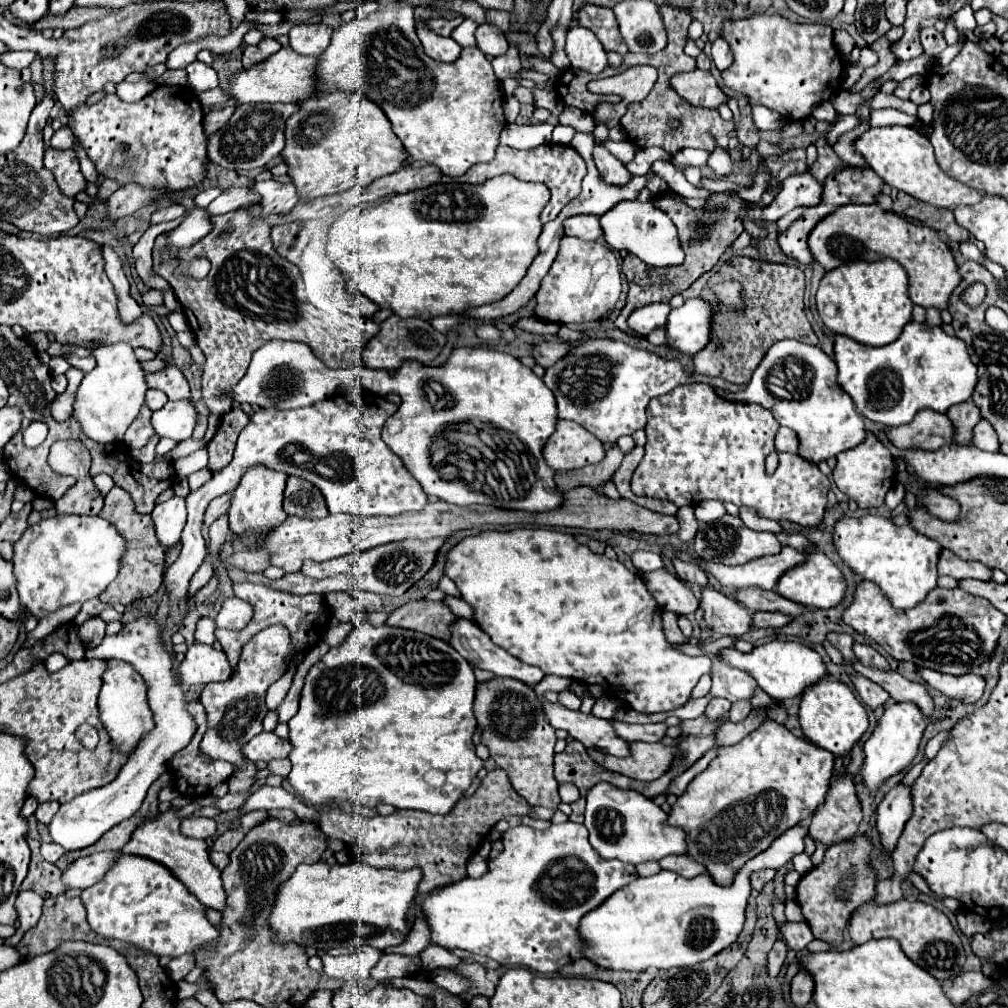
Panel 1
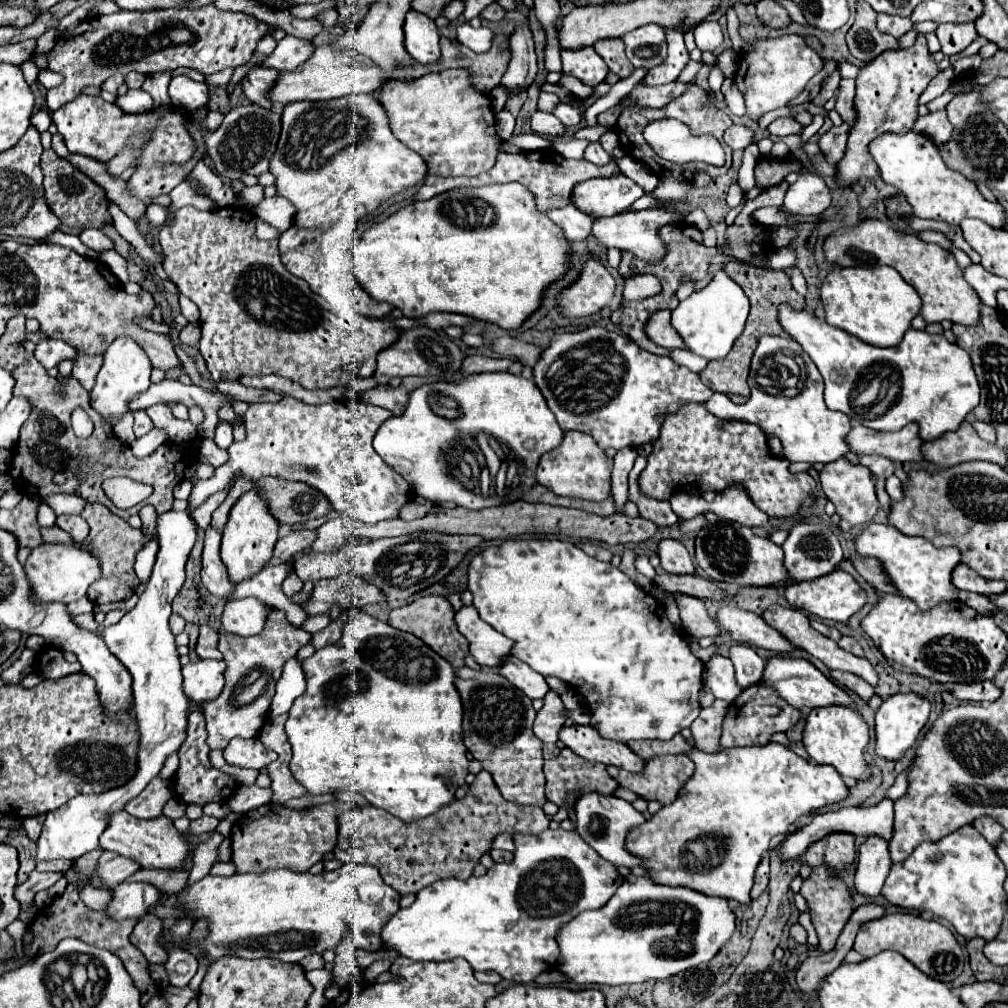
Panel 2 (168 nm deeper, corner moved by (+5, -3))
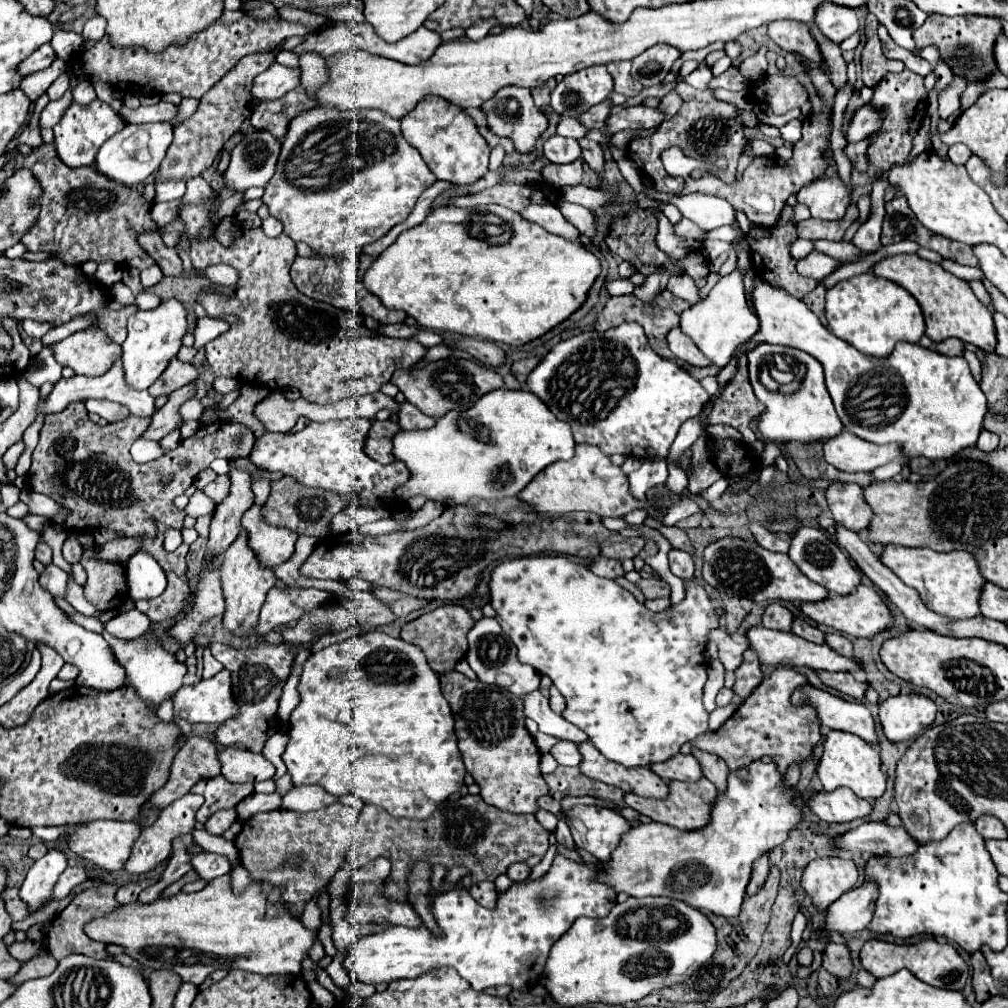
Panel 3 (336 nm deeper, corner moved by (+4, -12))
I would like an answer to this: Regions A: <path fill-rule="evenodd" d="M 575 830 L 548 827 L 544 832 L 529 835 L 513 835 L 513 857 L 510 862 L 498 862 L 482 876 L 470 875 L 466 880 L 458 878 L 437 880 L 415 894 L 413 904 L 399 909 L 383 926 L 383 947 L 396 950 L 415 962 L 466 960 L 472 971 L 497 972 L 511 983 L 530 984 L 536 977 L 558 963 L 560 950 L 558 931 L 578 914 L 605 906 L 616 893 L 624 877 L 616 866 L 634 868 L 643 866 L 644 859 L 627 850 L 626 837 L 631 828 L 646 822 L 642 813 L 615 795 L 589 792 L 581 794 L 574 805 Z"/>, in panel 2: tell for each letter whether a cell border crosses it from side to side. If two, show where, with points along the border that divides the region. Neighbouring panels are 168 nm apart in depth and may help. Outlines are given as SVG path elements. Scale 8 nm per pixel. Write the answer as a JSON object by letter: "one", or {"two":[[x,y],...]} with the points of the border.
{"A":{"two":[[575,830],[604,859],[607,859],[615,866]]}}

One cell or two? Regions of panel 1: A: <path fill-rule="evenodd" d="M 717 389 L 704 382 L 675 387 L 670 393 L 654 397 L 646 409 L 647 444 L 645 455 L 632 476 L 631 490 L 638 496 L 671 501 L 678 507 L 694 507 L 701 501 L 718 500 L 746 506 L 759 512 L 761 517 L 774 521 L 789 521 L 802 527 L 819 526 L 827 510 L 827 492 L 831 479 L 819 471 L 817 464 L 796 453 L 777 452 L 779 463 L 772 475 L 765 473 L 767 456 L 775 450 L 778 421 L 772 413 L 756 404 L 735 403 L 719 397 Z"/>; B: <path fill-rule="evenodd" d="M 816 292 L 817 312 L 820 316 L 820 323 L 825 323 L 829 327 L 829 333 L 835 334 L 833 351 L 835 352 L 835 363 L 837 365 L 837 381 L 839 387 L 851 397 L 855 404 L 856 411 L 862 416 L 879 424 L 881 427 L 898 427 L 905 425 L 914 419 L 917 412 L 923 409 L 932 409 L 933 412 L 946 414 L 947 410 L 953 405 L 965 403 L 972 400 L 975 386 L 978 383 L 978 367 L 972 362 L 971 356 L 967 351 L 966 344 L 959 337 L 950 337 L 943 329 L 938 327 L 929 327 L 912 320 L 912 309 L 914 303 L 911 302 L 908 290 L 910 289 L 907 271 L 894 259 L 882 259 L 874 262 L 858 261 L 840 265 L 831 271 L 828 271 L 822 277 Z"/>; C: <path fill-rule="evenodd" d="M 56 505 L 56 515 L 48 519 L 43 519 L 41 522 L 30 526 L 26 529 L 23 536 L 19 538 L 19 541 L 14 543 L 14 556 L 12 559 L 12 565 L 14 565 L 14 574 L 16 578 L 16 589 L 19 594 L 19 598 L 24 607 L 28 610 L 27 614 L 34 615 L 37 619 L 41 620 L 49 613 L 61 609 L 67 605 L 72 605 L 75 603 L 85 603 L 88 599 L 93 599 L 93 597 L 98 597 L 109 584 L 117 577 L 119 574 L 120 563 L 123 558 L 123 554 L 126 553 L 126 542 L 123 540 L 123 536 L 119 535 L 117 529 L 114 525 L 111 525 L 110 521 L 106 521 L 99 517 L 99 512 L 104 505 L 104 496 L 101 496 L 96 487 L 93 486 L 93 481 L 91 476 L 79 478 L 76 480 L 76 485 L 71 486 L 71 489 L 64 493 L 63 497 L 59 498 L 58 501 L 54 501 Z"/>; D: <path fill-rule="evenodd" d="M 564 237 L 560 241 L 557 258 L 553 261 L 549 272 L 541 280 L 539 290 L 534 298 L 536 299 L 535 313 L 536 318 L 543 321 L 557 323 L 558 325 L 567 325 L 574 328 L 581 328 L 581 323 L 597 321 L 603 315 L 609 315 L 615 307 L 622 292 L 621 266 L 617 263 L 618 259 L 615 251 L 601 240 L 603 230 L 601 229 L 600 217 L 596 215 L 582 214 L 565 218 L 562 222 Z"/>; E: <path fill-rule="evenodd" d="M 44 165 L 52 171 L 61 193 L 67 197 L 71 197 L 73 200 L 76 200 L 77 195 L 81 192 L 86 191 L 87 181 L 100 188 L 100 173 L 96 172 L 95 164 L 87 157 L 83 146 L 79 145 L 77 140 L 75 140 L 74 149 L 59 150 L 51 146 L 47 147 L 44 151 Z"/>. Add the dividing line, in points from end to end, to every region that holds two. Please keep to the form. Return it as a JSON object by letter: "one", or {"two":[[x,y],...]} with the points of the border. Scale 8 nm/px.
{"A":"one","B":{"two":[[912,320],[894,340],[880,346],[870,346],[844,334],[837,333],[835,335]]},"C":{"two":[[57,514],[78,514],[98,516]]},"D":{"two":[[564,236],[575,236],[583,240],[600,240]]},"E":{"two":[[74,149],[80,172],[86,181]]}}

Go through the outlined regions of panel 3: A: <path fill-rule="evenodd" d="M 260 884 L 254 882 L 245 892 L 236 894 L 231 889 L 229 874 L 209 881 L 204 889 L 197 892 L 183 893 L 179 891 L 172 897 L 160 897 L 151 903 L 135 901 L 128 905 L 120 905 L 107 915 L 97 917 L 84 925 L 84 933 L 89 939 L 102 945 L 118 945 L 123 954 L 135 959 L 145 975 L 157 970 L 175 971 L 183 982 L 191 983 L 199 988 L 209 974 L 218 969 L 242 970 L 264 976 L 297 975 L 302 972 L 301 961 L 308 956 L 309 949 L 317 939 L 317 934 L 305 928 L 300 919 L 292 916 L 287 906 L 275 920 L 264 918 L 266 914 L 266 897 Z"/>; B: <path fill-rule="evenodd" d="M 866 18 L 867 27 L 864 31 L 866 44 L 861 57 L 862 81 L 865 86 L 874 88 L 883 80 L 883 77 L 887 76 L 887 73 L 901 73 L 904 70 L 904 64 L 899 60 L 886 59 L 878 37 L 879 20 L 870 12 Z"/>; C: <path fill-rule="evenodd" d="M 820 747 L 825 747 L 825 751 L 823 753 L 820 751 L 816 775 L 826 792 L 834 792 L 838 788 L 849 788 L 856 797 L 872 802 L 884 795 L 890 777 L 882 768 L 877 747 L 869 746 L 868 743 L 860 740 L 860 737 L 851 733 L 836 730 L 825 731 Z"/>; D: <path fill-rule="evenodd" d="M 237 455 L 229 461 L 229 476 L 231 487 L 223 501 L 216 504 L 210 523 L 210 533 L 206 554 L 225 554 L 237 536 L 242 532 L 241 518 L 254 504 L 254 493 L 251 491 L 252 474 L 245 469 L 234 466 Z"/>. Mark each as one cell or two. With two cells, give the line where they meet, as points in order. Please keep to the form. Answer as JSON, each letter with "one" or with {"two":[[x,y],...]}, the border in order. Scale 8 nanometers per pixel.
{"A":"one","B":"one","C":"one","D":"one"}

